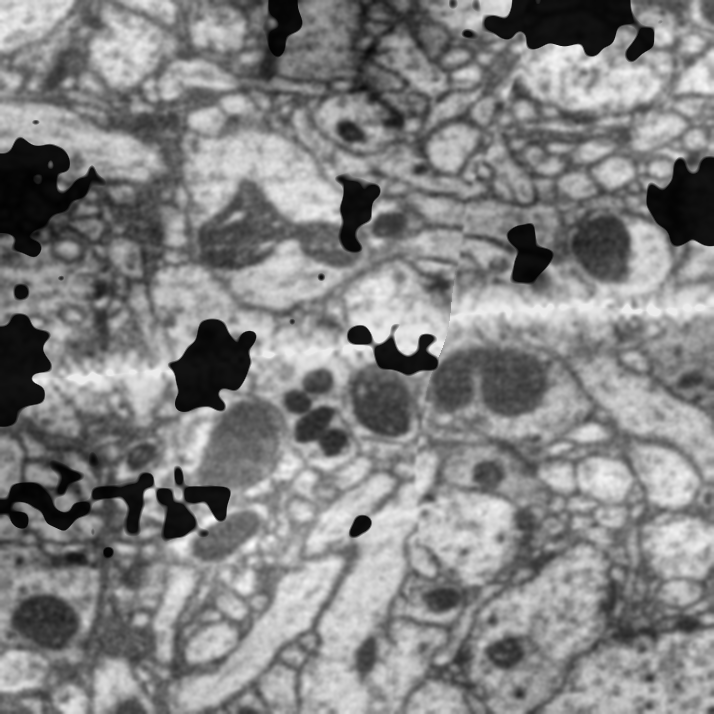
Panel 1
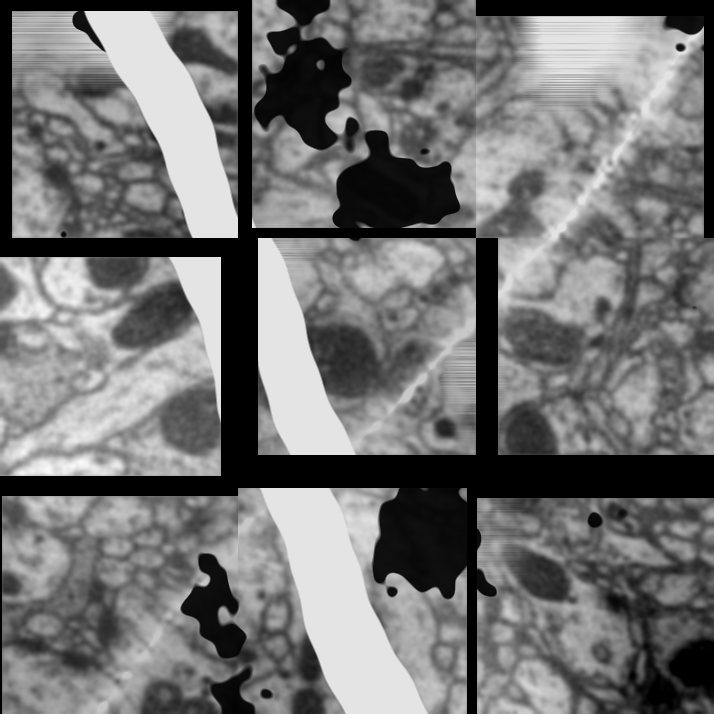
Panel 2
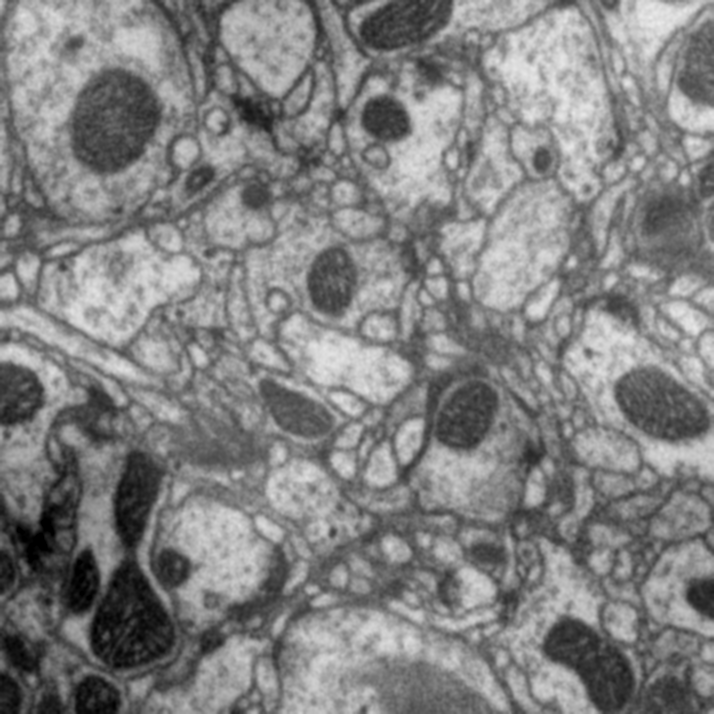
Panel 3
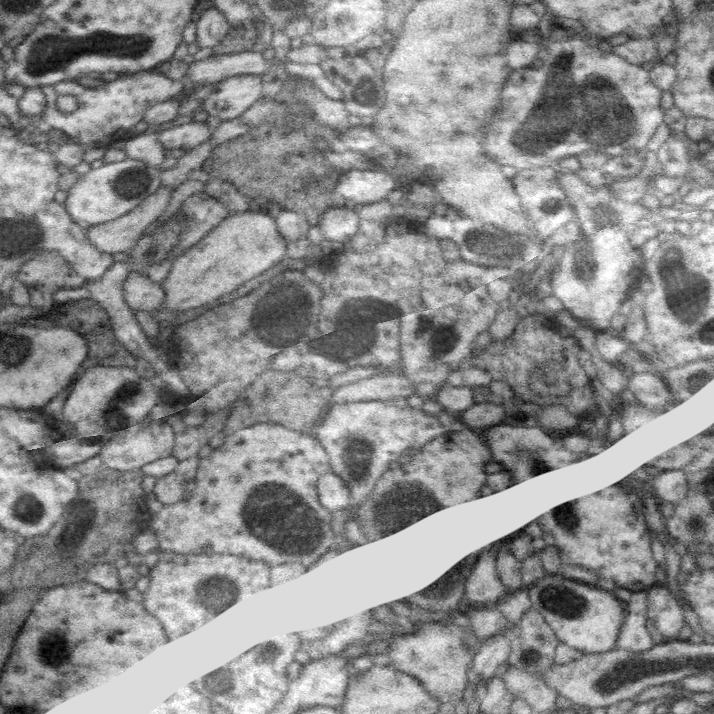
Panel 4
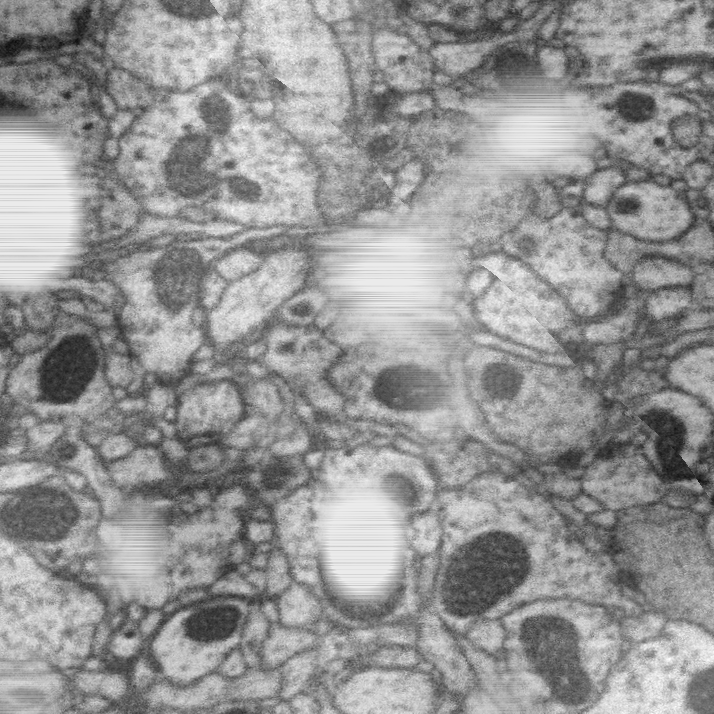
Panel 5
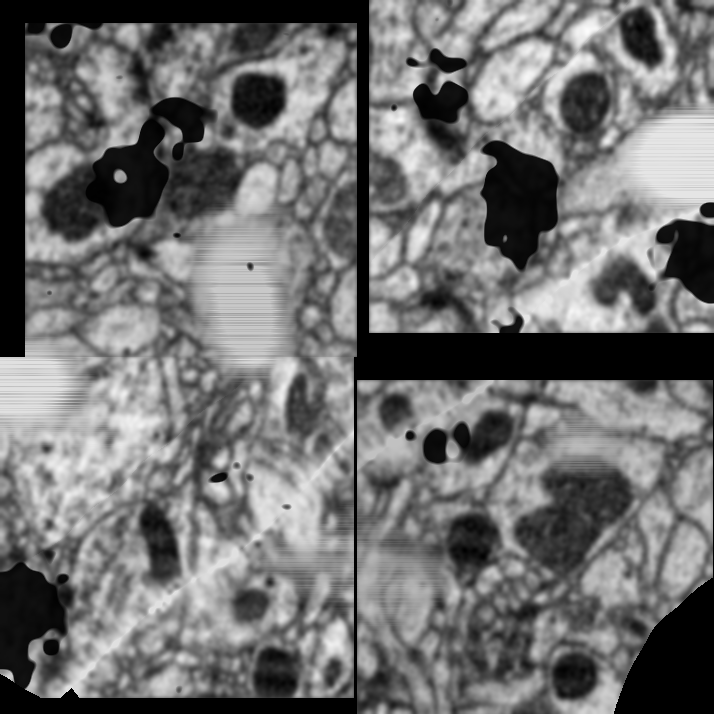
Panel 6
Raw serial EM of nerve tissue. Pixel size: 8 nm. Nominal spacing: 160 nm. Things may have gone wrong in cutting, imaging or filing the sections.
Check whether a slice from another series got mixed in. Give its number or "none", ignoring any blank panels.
3

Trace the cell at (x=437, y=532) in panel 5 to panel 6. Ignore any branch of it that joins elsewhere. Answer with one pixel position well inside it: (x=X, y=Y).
(x=541, y=414)

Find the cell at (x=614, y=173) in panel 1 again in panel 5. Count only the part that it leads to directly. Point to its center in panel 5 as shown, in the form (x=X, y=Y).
(x=599, y=188)

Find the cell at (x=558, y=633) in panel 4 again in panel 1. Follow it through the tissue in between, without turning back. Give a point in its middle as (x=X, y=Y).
(x=213, y=642)

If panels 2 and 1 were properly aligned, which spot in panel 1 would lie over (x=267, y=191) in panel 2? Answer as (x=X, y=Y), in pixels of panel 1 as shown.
(x=523, y=207)

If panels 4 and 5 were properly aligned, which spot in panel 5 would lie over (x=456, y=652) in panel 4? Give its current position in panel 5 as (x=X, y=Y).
(x=341, y=651)

